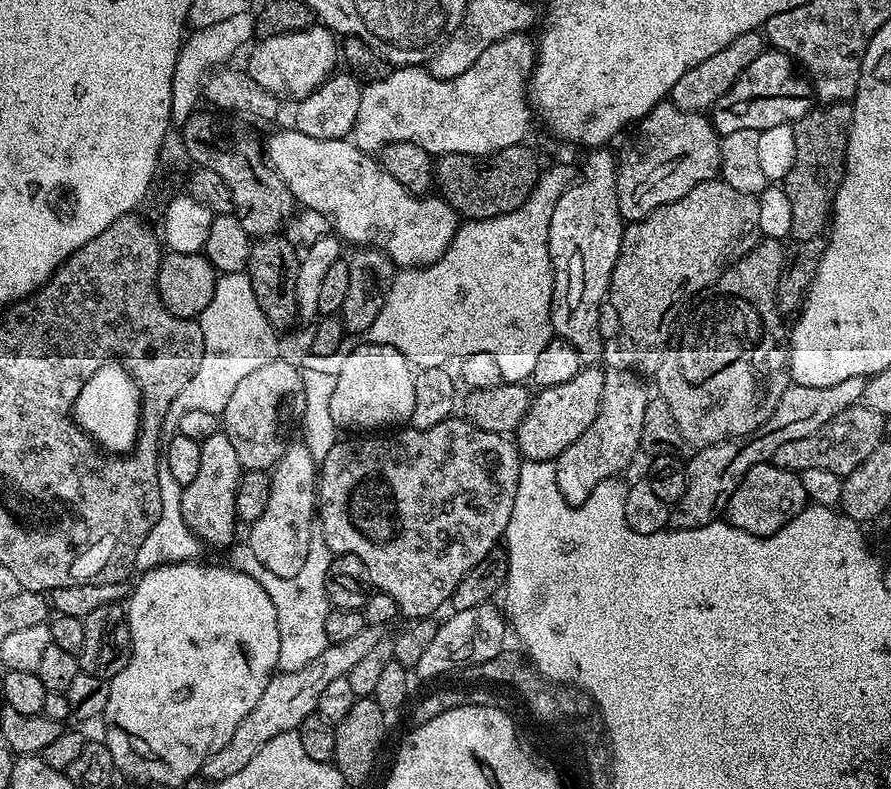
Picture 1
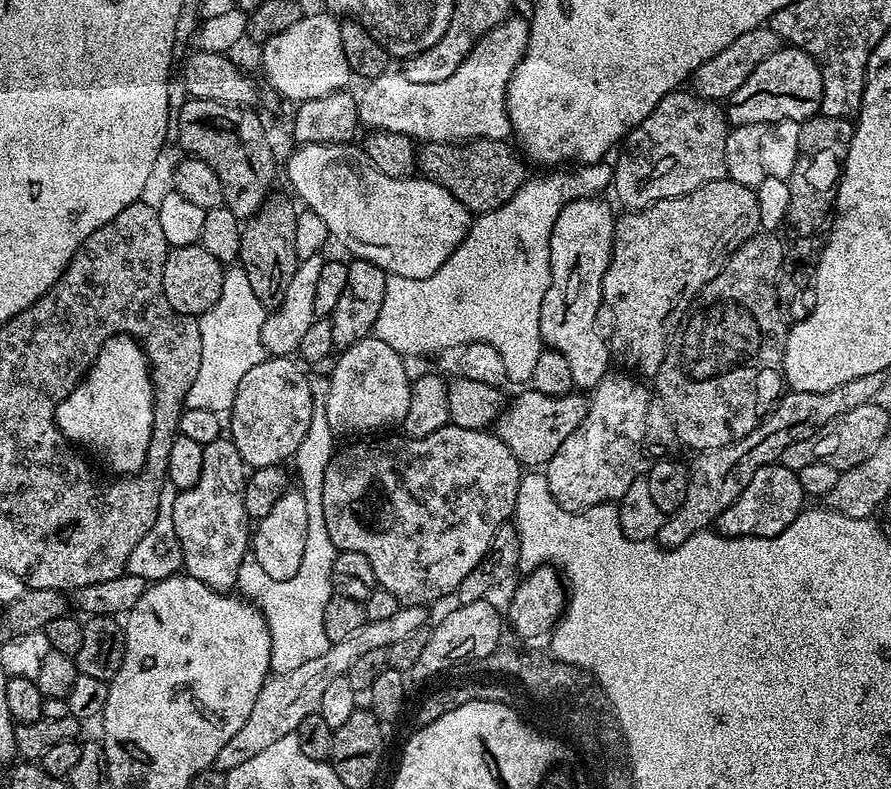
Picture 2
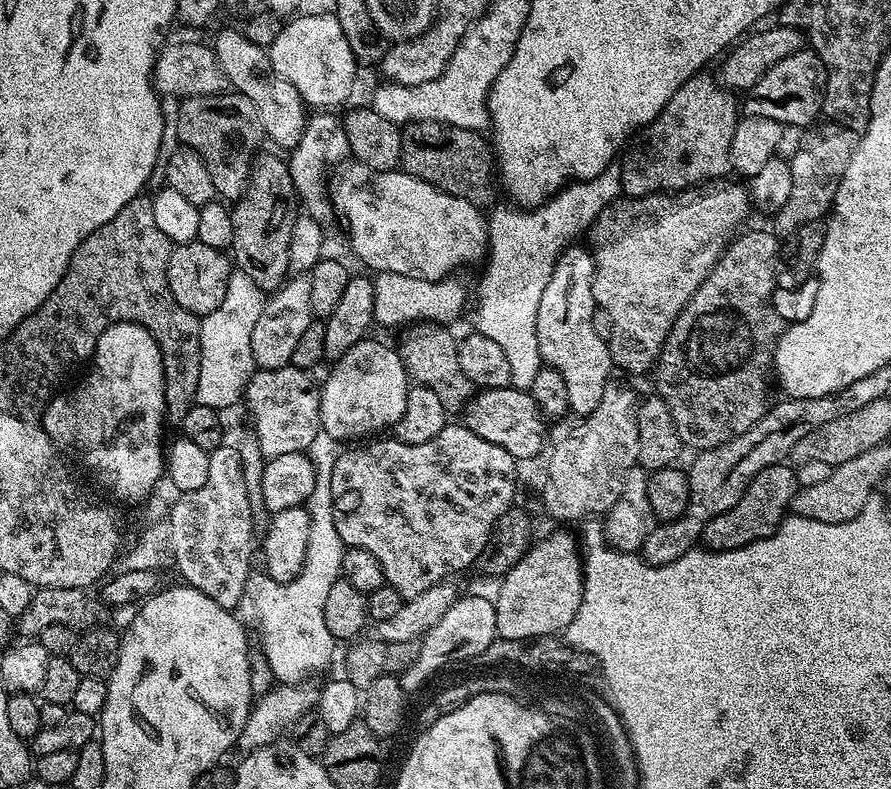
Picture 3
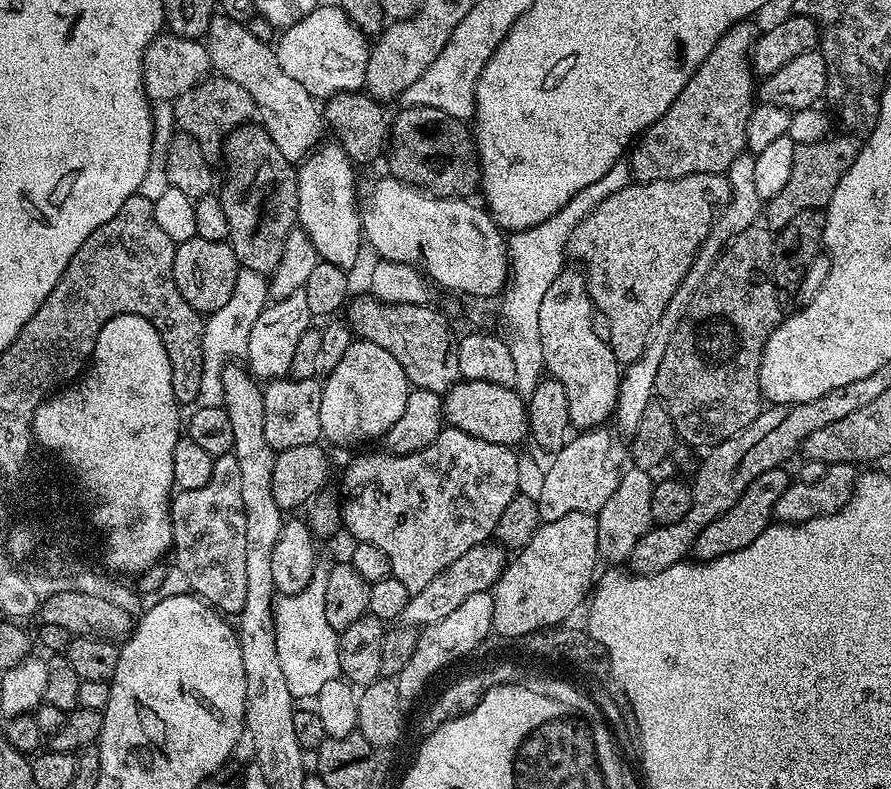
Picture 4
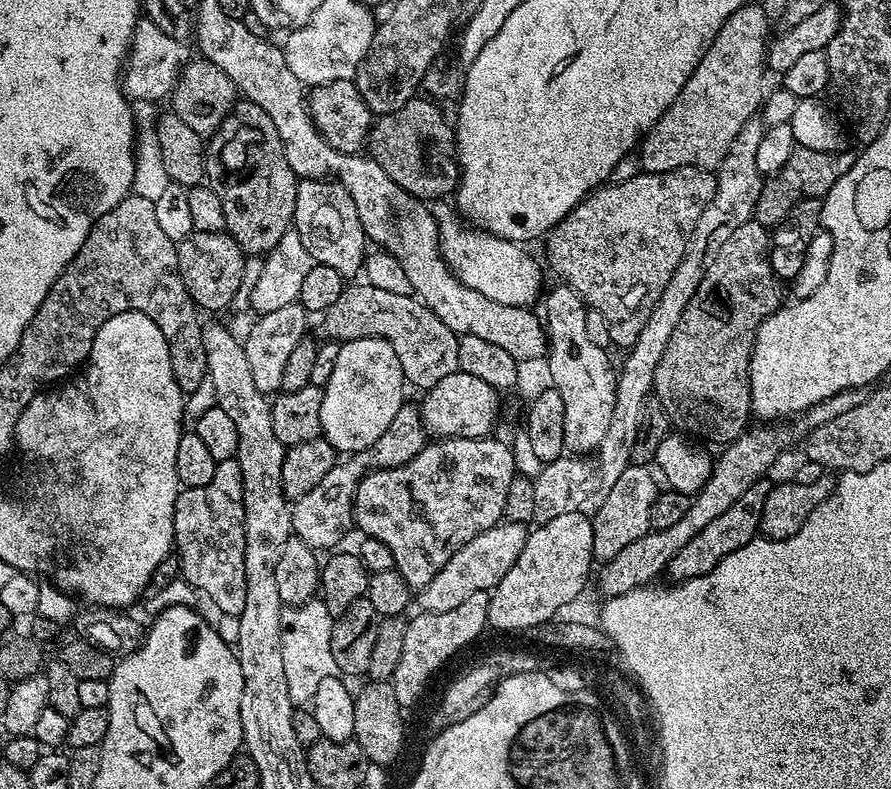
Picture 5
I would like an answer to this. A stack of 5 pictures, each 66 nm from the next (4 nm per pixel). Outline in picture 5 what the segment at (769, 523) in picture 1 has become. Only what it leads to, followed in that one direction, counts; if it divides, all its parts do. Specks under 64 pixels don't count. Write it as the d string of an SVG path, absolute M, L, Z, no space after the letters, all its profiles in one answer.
M771 479L759 480L757 484L750 486L750 490L746 490L746 494L742 494L742 498L734 502L734 506L730 506L730 510L718 514L714 522L709 522L701 532L694 534L694 538L690 538L690 542L686 542L686 546L682 546L682 550L678 550L678 554L674 554L674 558L668 563L667 575L673 576L671 579L679 582L698 578L702 574L710 574L710 570L714 570L714 566L718 566L718 562L722 562L726 554L734 550L742 550L742 546L757 539L764 498L770 494L772 485Z

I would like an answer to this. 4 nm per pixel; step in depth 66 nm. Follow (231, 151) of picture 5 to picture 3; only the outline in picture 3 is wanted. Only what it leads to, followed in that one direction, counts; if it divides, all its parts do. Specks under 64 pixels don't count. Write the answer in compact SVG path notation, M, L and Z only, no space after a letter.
M257 155L246 190L231 205L234 242L230 256L235 267L246 273L254 286L261 288L265 294L271 294L283 288L290 276L290 234L294 234L298 197L287 163L276 156L264 155Z

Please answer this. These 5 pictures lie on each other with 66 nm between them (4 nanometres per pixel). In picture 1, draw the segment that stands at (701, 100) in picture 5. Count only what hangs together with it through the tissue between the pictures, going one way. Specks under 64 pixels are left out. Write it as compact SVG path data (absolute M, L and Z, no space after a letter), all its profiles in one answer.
M661 102L657 104L654 110L650 110L650 114L646 114L635 125L636 133L632 136L632 141L624 148L624 153L619 153L618 163L616 165L616 197L618 198L618 210L625 221L644 220L655 208L661 208L664 204L672 204L678 198L682 198L686 194L690 194L690 190L694 190L694 186L698 186L707 180L715 180L720 176L720 141L716 127L712 125L711 119L704 112L687 112L686 110L678 110L678 106L674 106L671 102Z

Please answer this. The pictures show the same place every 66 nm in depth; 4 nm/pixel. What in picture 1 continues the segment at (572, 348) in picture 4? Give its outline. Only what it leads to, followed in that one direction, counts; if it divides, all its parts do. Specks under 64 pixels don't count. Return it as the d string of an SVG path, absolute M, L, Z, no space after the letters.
M601 146L587 153L588 157L580 168L584 176L580 176L579 172L566 191L560 195L554 206L554 218L550 218L548 227L548 253L552 259L552 331L559 339L571 342L574 350L578 350L581 361L588 366L595 365L596 359L606 348L606 342L598 332L598 312L600 304L604 303L608 296L608 283L612 280L612 271L620 253L626 227L626 221L618 210L616 197L618 160L615 155L611 156L608 150L607 147Z

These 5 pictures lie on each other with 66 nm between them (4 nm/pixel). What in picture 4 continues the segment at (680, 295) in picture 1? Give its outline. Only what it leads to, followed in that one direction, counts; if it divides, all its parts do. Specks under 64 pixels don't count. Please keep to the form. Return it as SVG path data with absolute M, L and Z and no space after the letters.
M718 172L690 174L677 180L655 180L641 184L633 182L610 194L592 212L574 226L566 252L577 260L592 299L593 309L610 318L610 340L614 358L625 366L642 354L646 340L667 303L678 290L683 276L690 270L708 231L718 213L731 198L731 184L727 175Z

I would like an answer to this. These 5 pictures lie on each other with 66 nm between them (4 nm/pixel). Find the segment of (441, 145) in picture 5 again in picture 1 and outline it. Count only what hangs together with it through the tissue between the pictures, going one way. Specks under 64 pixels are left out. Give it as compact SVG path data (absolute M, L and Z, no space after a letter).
M523 143L504 148L491 156L446 154L434 164L434 184L439 195L461 217L485 220L514 211L534 190L540 180L542 164Z

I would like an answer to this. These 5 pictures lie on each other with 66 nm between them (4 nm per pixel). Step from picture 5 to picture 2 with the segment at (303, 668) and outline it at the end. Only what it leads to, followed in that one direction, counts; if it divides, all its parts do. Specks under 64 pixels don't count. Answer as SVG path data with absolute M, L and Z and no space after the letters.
M327 356L314 366L314 372L320 377L311 381L313 414L310 428L294 457L296 472L300 475L299 487L306 490L308 498L308 537L306 554L302 554L302 566L298 566L298 574L294 574L294 578L285 580L270 578L270 574L266 574L266 570L262 570L262 566L258 566L258 562L251 558L244 559L242 566L238 566L236 588L255 604L264 616L270 634L271 671L276 674L295 670L298 666L310 662L310 658L326 654L329 645L324 615L326 606L334 595L332 567L338 550L334 542L330 542L330 534L326 530L326 513L322 508L322 482L326 482L326 466L332 461L332 455L338 451L338 436L333 432L324 409L324 400L330 390L328 375L332 371L333 363L333 357Z

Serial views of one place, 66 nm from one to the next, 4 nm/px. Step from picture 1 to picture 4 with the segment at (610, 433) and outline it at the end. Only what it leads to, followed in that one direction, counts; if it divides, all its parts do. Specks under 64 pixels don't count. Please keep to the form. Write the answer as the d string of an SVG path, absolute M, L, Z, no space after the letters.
M604 426L585 429L573 435L551 457L552 462L540 482L538 492L536 491L537 510L543 523L557 520L574 511L596 514L610 495L614 494L626 462L626 448L608 430Z

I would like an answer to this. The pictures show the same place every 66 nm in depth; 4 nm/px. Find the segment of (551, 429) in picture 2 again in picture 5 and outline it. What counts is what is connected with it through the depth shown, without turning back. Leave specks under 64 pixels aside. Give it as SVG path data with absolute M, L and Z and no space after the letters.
M455 372L442 378L432 388L427 389L424 401L419 401L421 422L427 435L432 438L470 438L482 440L493 435L492 427L500 416L501 393L490 382L474 378L474 374Z

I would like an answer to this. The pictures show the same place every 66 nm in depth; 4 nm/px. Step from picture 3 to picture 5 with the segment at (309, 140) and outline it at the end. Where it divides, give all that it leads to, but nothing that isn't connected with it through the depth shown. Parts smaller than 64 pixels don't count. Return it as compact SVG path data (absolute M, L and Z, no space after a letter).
M331 178L300 180L296 185L292 222L294 231L302 238L302 246L310 250L315 263L330 266L330 270L338 270L338 274L345 278L361 275L366 259L366 237L358 218L358 210L354 210L354 198L346 194L338 181Z

